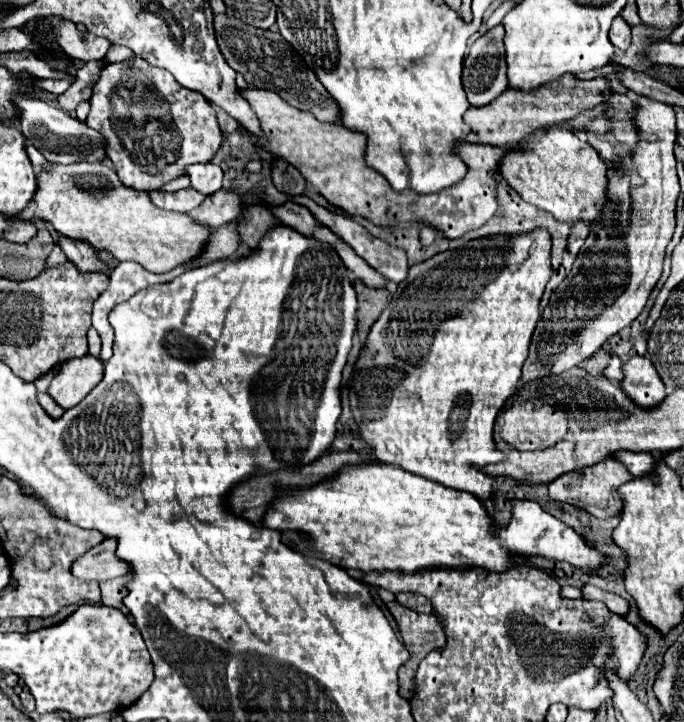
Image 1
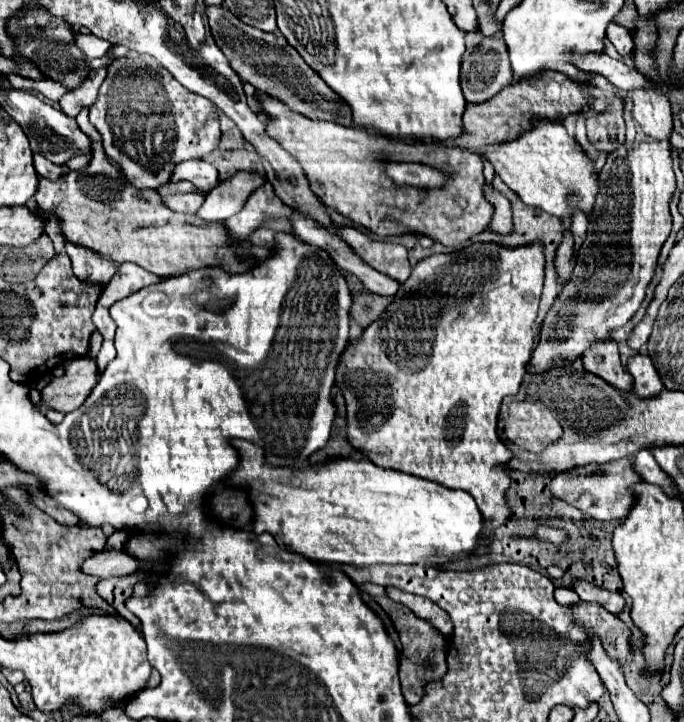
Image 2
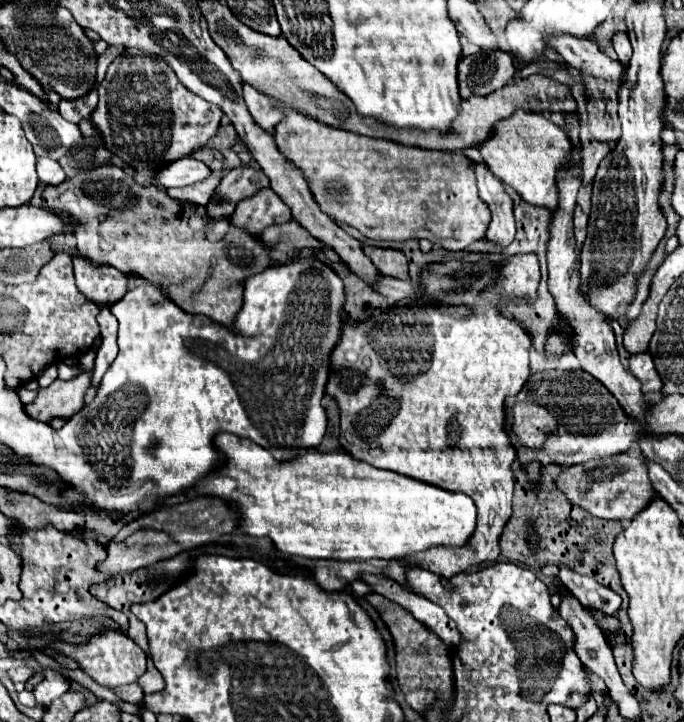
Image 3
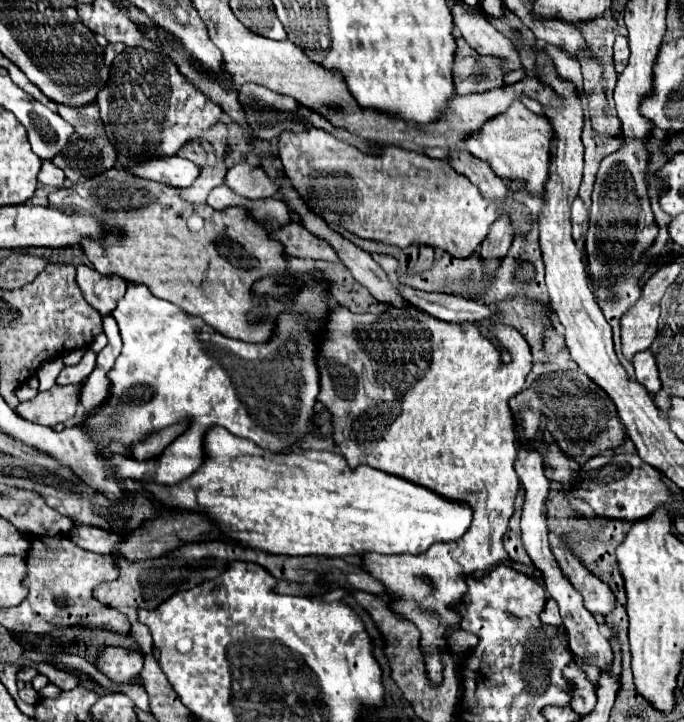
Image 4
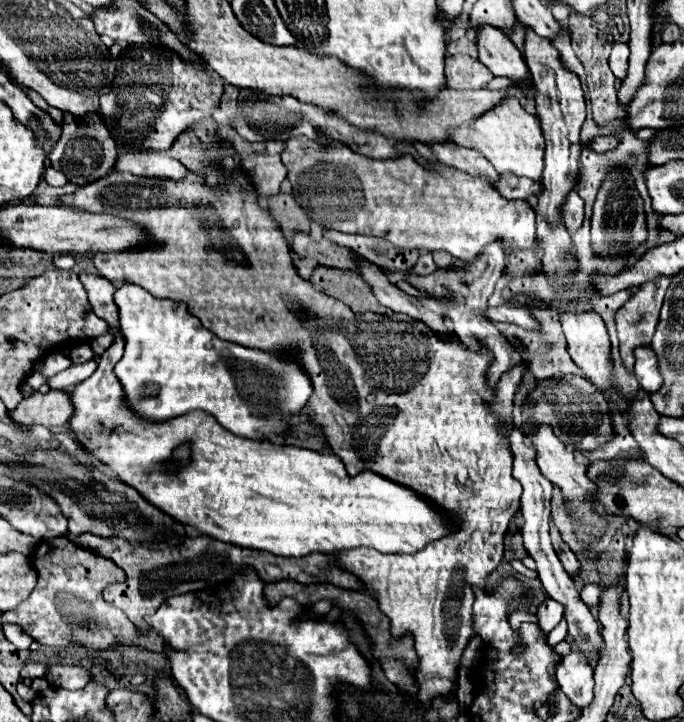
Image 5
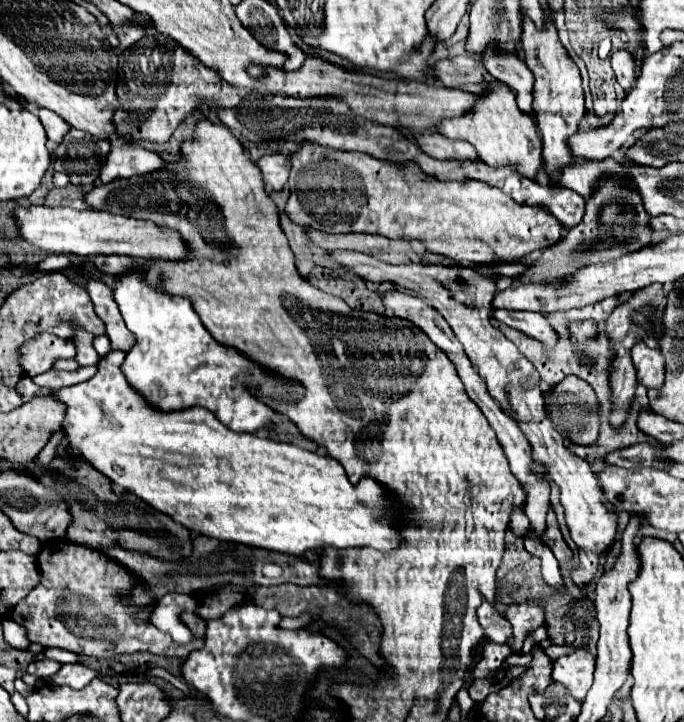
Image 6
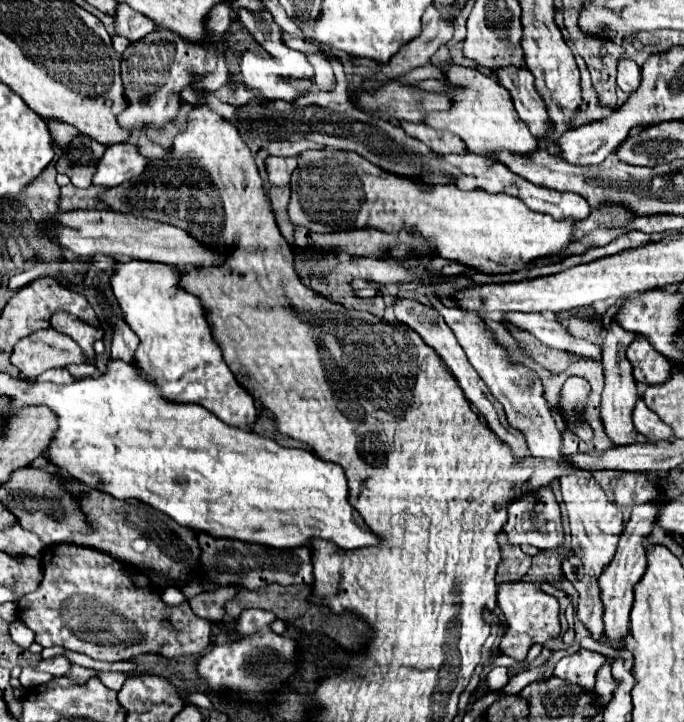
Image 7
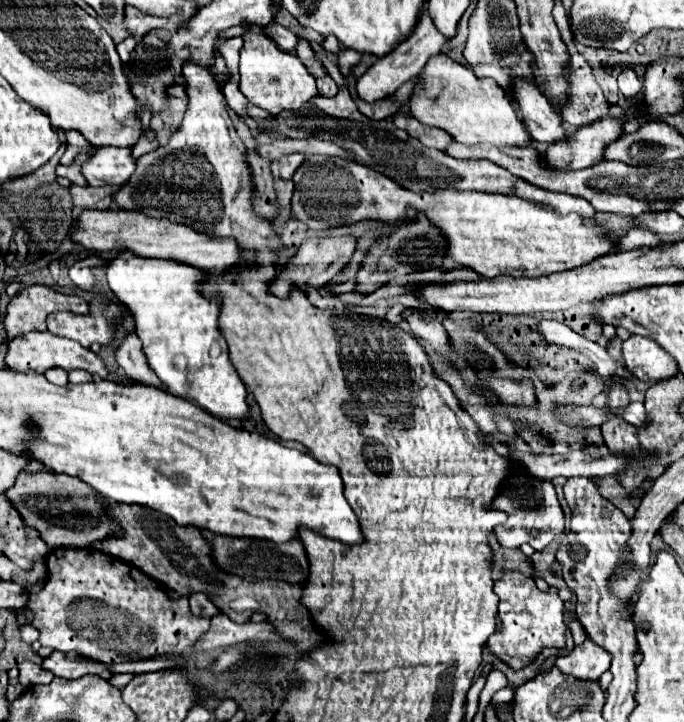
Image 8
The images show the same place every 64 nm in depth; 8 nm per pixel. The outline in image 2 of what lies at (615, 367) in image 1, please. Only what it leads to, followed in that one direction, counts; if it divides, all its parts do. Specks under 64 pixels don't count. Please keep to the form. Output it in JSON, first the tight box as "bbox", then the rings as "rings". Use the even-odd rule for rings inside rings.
{"bbox":[580,336,634,394],"rings":[[[606,336],[604,340],[594,340],[580,360],[584,370],[600,376],[604,382],[614,386],[616,390],[624,394],[632,392],[634,380],[632,376],[628,376],[626,368],[620,364],[618,346],[612,340],[612,336]]]}

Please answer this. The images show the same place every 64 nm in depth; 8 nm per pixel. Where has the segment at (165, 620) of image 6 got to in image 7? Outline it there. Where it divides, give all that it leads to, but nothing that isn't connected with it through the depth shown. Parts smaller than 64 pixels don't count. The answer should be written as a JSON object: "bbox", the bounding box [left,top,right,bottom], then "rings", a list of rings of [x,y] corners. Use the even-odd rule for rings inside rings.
{"bbox":[162,586,186,606],"rings":[[[170,586],[170,588],[166,588],[166,592],[162,592],[162,600],[164,600],[168,606],[176,606],[176,604],[184,602],[186,598],[184,598],[184,594],[182,594],[180,590],[174,590],[174,588]]]}

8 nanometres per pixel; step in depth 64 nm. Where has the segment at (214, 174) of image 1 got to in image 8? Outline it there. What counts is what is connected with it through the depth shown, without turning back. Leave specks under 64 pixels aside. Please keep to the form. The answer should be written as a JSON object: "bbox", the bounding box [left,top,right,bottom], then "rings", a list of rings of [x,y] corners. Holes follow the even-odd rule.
{"bbox":[82,148,136,186],"rings":[[[98,148],[92,160],[82,164],[82,176],[90,186],[122,186],[136,170],[136,160],[128,148]]]}

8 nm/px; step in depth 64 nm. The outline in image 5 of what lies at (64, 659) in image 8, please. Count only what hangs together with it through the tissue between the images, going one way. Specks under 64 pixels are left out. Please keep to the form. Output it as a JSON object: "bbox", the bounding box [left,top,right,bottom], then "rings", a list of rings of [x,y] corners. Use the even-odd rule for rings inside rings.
{"bbox":[20,664,48,680],"rings":[[[26,664],[21,670],[20,678],[22,680],[34,680],[38,676],[46,676],[46,672],[48,672],[48,666],[46,664]]]}

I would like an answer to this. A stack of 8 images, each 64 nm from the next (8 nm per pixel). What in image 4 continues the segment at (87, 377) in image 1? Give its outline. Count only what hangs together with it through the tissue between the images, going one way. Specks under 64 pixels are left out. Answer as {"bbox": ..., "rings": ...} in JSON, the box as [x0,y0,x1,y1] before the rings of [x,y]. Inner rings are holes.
{"bbox":[16,384,80,426],"rings":[[[80,384],[76,386],[54,386],[46,392],[38,392],[32,400],[20,402],[16,414],[24,420],[38,422],[44,426],[56,426],[58,422],[68,422],[76,416],[80,406],[78,400]]]}

